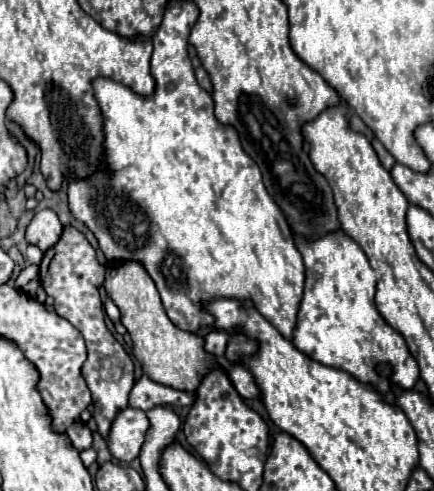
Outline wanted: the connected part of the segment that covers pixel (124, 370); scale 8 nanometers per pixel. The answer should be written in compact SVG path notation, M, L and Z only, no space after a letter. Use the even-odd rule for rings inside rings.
M64 227L60 241L44 253L44 259L40 263L40 283L44 291L50 297L54 297L56 313L68 319L74 327L78 327L78 331L86 341L88 359L82 367L82 375L92 391L92 399L94 399L92 415L98 423L98 433L108 435L114 415L118 415L128 407L128 393L134 385L134 363L104 323L104 307L98 291L102 281L104 281L104 265L96 261L96 253L92 245L78 229Z

